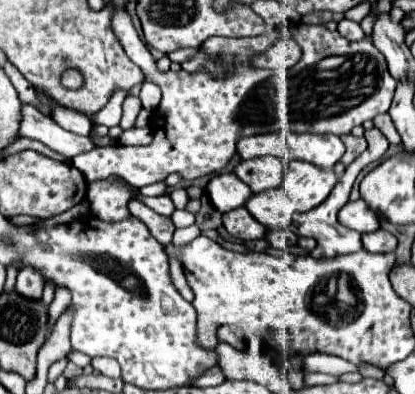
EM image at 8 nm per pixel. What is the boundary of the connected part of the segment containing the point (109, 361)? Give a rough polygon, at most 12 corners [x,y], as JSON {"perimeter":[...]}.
{"perimeter":[[93,358],[91,366],[103,376],[119,378],[119,362]]}

